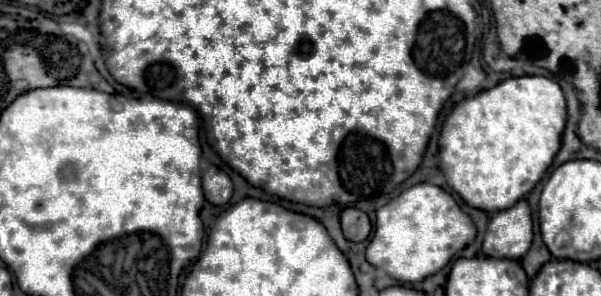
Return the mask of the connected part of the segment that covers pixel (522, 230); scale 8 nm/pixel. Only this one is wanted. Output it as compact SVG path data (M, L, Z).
M519 200L515 206L497 212L495 218L491 218L483 240L483 252L493 258L519 260L529 250L531 240L531 208L525 200Z

